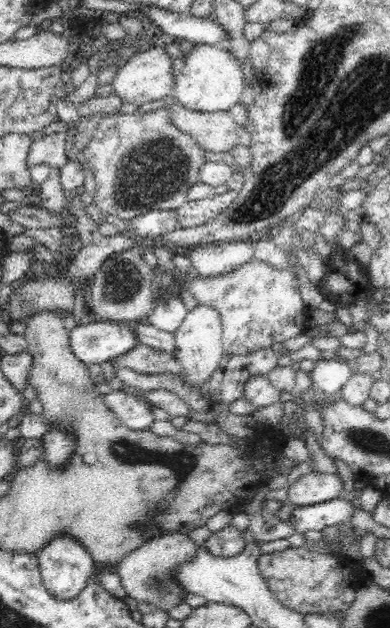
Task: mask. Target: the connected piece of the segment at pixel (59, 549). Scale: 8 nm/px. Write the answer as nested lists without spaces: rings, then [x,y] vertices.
[[[62,533],[62,535],[50,539],[50,543],[36,554],[40,566],[42,583],[46,591],[52,597],[56,597],[62,601],[72,601],[74,597],[78,597],[78,593],[86,587],[90,575],[96,569],[93,557],[88,553],[88,550],[76,539],[67,535],[67,533]]]

